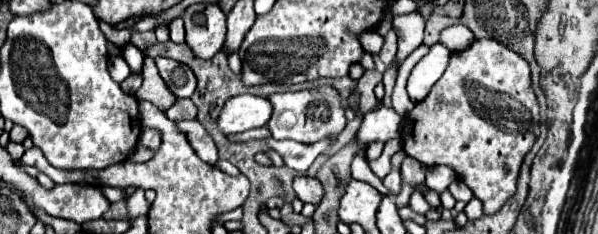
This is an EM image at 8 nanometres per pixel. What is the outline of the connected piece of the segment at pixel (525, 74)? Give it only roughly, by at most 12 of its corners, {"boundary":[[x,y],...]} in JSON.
{"boundary":[[453,52],[403,150],[497,214],[541,122],[525,58]]}

